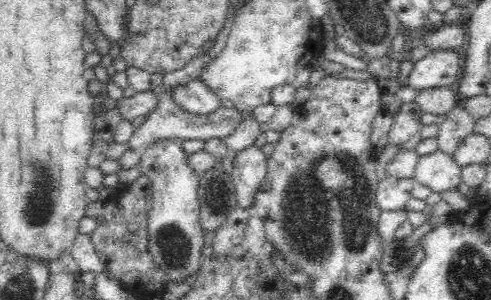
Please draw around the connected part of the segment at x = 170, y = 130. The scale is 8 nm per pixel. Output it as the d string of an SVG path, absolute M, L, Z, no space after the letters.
M198 56L191 64L184 66L184 68L164 75L157 107L147 115L146 120L135 130L132 139L128 142L130 150L140 152L154 142L164 139L177 141L199 139L204 142L209 139L224 139L225 137L231 136L234 133L234 130L241 126L242 120L246 120L246 113L237 108L221 106L214 110L209 117L204 117L184 110L176 103L176 101L174 101L174 88L197 80L197 77L200 76L200 72L202 72L202 68L205 66L205 61L205 56Z

